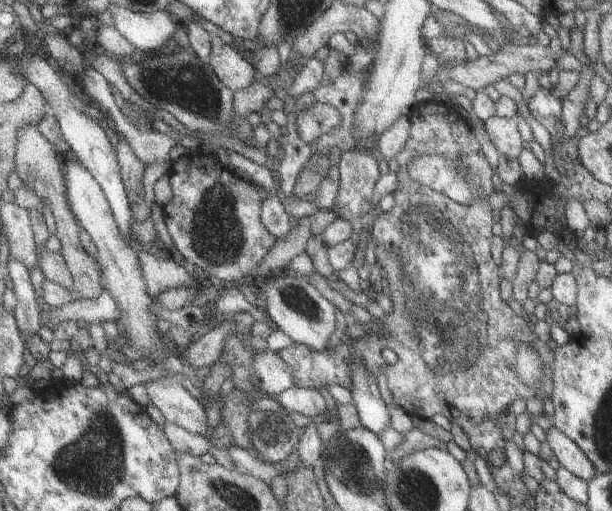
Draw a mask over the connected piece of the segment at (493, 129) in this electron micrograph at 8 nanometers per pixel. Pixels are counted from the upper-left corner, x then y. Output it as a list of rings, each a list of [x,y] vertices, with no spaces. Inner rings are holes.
[[[493,115],[484,122],[484,128],[497,152],[505,158],[517,160],[526,143],[517,131],[518,117]]]

